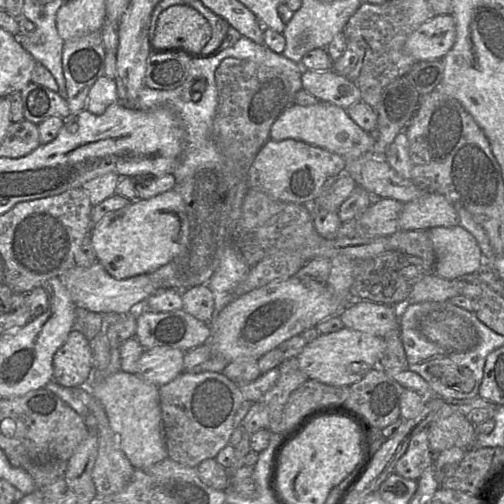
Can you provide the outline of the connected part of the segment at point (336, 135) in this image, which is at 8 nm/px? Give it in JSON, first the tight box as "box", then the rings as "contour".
{"box":[270,101,376,159],"contour":[[[323,101],[309,106],[293,104],[273,124],[270,136],[274,141],[302,141],[336,153],[344,159],[372,153],[376,143],[375,133],[366,132],[358,126],[350,118],[348,110]]]}

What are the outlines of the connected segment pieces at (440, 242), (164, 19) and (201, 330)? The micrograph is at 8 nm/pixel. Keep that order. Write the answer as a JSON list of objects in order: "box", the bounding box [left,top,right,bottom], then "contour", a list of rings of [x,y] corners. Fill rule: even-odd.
[{"box":[426,226,485,279],"contour":[[[462,226],[435,227],[426,230],[432,242],[436,265],[434,273],[453,279],[479,272],[485,258],[475,237]]]},{"box":[151,5,212,56],"contour":[[[174,5],[161,13],[151,41],[153,51],[200,56],[212,37],[207,19],[186,5]]]},{"box":[136,309,211,352],"contour":[[[145,309],[137,315],[136,339],[146,349],[165,347],[186,352],[207,342],[211,329],[183,309],[156,312]]]}]

